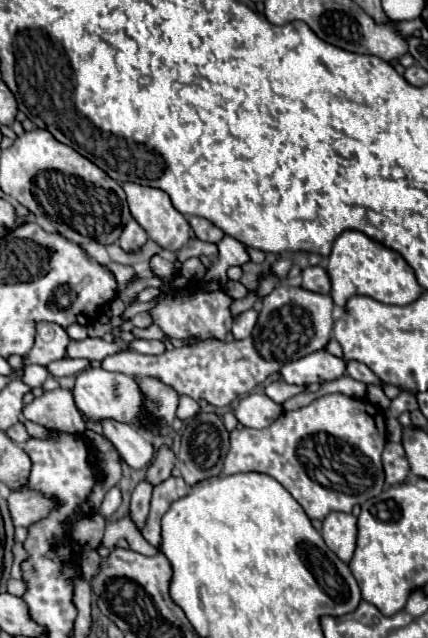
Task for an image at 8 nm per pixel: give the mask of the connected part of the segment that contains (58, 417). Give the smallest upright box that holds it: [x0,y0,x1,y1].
[23,388,87,436]

